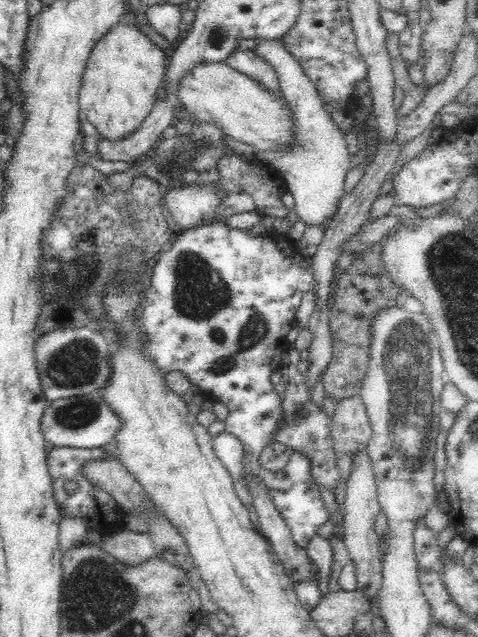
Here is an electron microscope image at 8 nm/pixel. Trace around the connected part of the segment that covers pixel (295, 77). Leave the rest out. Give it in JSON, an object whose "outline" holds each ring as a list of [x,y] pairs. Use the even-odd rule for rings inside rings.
{"outline":[[[260,39],[255,52],[261,54],[277,70],[281,94],[293,110],[296,143],[291,150],[286,150],[283,154],[257,151],[255,160],[281,175],[287,191],[293,197],[293,211],[308,226],[318,226],[326,218],[333,219],[333,215],[337,213],[337,203],[343,197],[346,174],[351,169],[351,155],[344,133],[331,121],[315,85],[291,52],[279,46],[275,39]]]}

